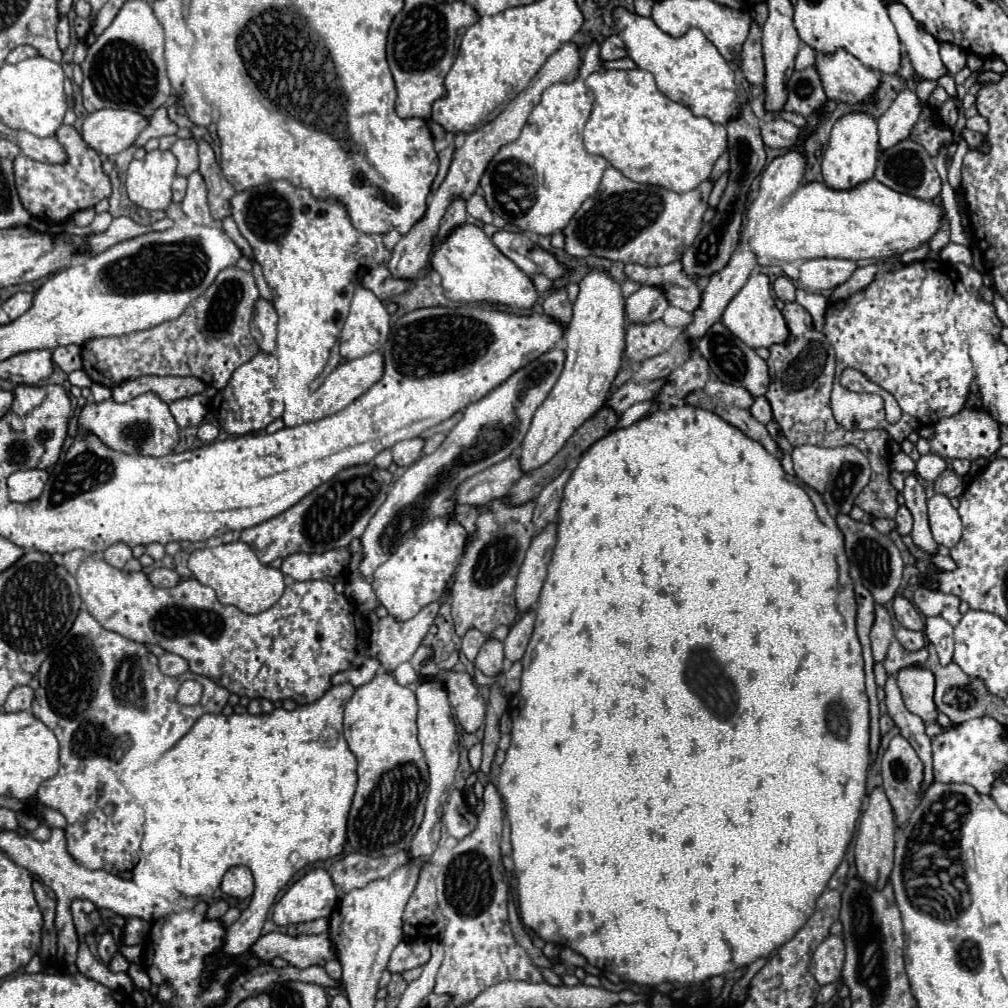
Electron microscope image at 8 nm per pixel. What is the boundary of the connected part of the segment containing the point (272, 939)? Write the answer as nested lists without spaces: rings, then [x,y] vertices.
[[[271,932],[261,936],[253,944],[251,952],[263,962],[271,962],[275,956],[279,956],[301,970],[309,966],[325,966],[327,960],[337,958],[327,932],[319,936],[287,936],[281,932]]]

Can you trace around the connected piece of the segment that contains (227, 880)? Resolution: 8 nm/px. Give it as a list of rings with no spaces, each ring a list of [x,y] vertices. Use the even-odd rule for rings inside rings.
[[[233,866],[227,870],[221,882],[221,890],[233,898],[245,900],[253,894],[253,876],[247,866]]]

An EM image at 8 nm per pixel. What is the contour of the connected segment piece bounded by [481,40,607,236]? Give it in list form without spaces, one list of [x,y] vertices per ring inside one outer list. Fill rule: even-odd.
[[[593,40],[581,52],[583,62],[577,80],[549,86],[541,102],[533,108],[521,136],[505,144],[489,162],[481,190],[493,214],[509,220],[519,230],[549,236],[563,230],[581,204],[599,188],[607,160],[583,148],[583,126],[591,114],[593,96],[585,88],[585,78],[601,68],[599,44]]]

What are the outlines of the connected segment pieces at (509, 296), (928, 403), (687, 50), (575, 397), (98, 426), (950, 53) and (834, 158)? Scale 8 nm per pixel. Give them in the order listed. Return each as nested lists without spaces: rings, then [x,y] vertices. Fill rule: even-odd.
[[[475,224],[455,228],[445,242],[433,244],[431,266],[441,276],[445,296],[453,302],[491,302],[531,310],[539,298],[533,280],[503,256],[491,238]]]
[[[925,258],[925,260],[923,260],[923,262],[911,262],[911,264],[909,264],[909,266],[907,266],[907,264],[905,264],[905,266],[903,266],[903,268],[897,268],[897,270],[877,270],[877,274],[875,274],[875,278],[873,278],[873,282],[871,282],[871,284],[869,284],[869,286],[865,286],[865,288],[863,288],[863,290],[859,290],[859,292],[855,292],[855,294],[853,294],[853,296],[851,296],[851,298],[847,298],[847,300],[841,300],[841,302],[831,302],[831,304],[829,304],[829,308],[827,308],[827,312],[825,312],[825,328],[823,328],[823,334],[825,334],[825,336],[827,336],[827,340],[829,340],[829,342],[831,342],[831,344],[833,344],[833,348],[835,348],[835,356],[837,356],[837,372],[835,372],[835,384],[833,384],[833,394],[831,394],[831,408],[833,408],[833,414],[835,414],[835,412],[837,412],[837,420],[839,420],[839,422],[843,422],[843,420],[845,420],[845,418],[847,418],[847,390],[845,390],[845,388],[843,388],[843,386],[841,386],[841,384],[839,384],[839,376],[841,376],[841,372],[843,372],[843,370],[845,370],[845,368],[857,368],[857,370],[861,370],[861,372],[863,372],[863,374],[865,374],[865,376],[867,376],[867,378],[869,378],[869,380],[873,380],[873,382],[875,382],[875,384],[879,384],[879,386],[881,386],[881,388],[885,388],[885,390],[887,390],[887,392],[891,392],[891,394],[893,394],[893,396],[895,396],[895,398],[897,398],[897,402],[899,402],[899,406],[901,406],[901,410],[903,410],[903,416],[901,416],[901,418],[905,418],[905,416],[911,416],[911,418],[915,418],[915,420],[917,420],[917,422],[919,422],[919,424],[921,424],[921,426],[917,426],[917,428],[923,428],[923,426],[933,426],[933,424],[935,424],[935,422],[939,422],[939,420],[941,420],[941,418],[945,418],[945,416],[953,416],[953,414],[955,414],[955,412],[959,412],[959,410],[961,410],[961,408],[963,408],[963,404],[965,404],[965,400],[967,400],[967,394],[969,394],[969,384],[971,384],[971,380],[973,380],[973,372],[975,372],[975,370],[973,370],[973,364],[971,364],[971,358],[969,358],[969,343],[968,343],[968,342],[969,342],[969,341],[968,341],[968,335],[971,335],[971,332],[973,332],[973,330],[978,330],[978,328],[979,328],[979,330],[989,330],[989,334],[991,334],[991,336],[995,336],[995,338],[999,338],[999,334],[1001,334],[1001,326],[1003,326],[1003,324],[1001,324],[1001,320],[999,320],[999,318],[997,318],[997,314],[995,314],[995,308],[993,308],[993,304],[987,304],[987,302],[983,302],[983,299],[982,299],[982,298],[981,298],[981,297],[980,297],[980,290],[981,290],[981,288],[979,288],[979,292],[975,292],[975,290],[973,290],[973,288],[971,288],[971,284],[969,284],[969,272],[968,272],[968,288],[963,288],[963,286],[961,286],[961,282],[960,282],[960,280],[961,280],[961,278],[960,278],[960,277],[959,277],[959,274],[957,274],[957,272],[955,272],[955,270],[953,270],[953,266],[951,266],[951,264],[947,264],[947,262],[943,262],[943,260],[937,260],[937,272],[935,272],[935,268],[933,268],[933,266],[925,266],[925,264],[935,264],[935,262],[931,262],[931,260],[933,260],[933,258]]]
[[[621,6],[613,10],[613,20],[619,28],[621,40],[625,42],[629,58],[637,64],[637,68],[655,76],[657,88],[667,98],[689,106],[695,116],[705,116],[717,124],[725,124],[737,114],[737,86],[731,64],[719,54],[719,50],[705,38],[701,30],[691,28],[683,36],[673,38],[665,34],[651,18],[639,16]]]
[[[593,268],[579,282],[579,288],[579,296],[573,304],[573,320],[565,330],[565,368],[547,400],[535,412],[531,428],[521,444],[523,472],[531,472],[549,462],[573,436],[577,426],[589,420],[603,406],[623,364],[627,318],[621,286],[611,278],[607,270]]]
[[[145,392],[125,404],[115,404],[115,400],[85,404],[79,414],[79,432],[95,434],[105,446],[125,454],[165,456],[179,444],[179,426],[169,406],[153,392]]]
[[[943,42],[939,48],[939,56],[941,56],[941,60],[951,76],[955,76],[959,70],[965,68],[965,52],[953,44]]]
[[[851,112],[841,116],[833,130],[827,144],[827,150],[823,154],[821,172],[825,178],[825,184],[835,190],[849,190],[865,180],[871,180],[875,174],[875,164],[879,156],[879,134],[877,134],[877,122],[865,112]]]

